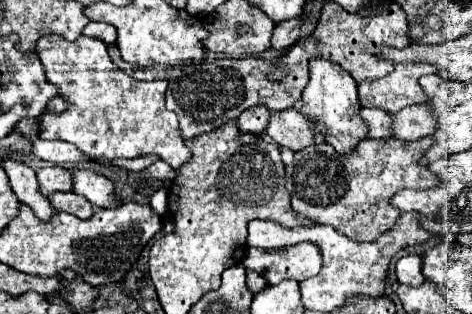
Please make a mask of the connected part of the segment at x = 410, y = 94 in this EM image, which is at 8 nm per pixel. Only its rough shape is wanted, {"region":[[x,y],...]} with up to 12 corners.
{"region":[[398,63],[358,85],[362,107],[394,113],[428,95],[418,79],[436,67]]}

